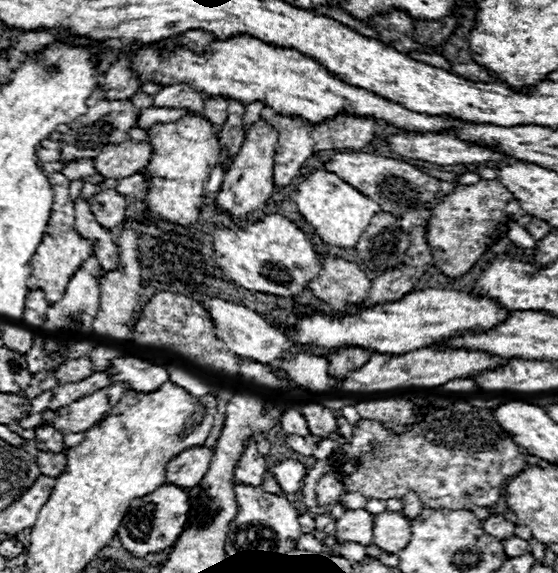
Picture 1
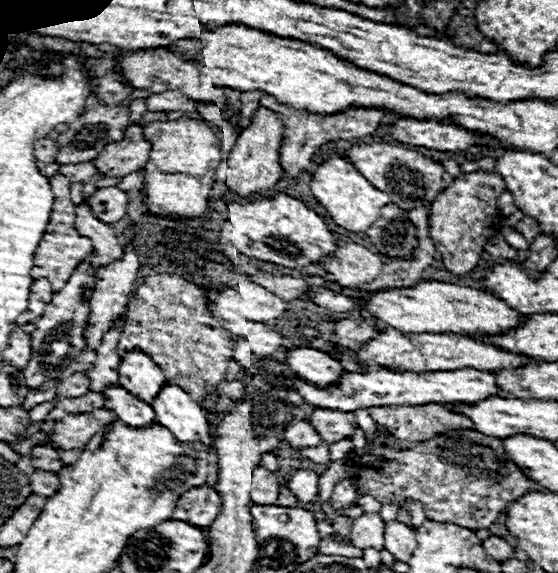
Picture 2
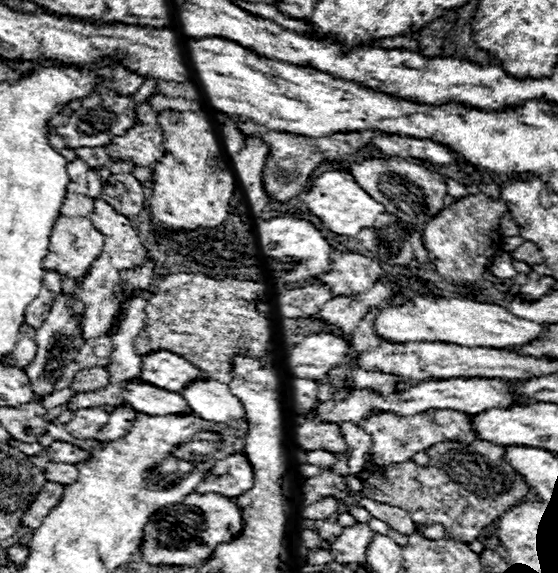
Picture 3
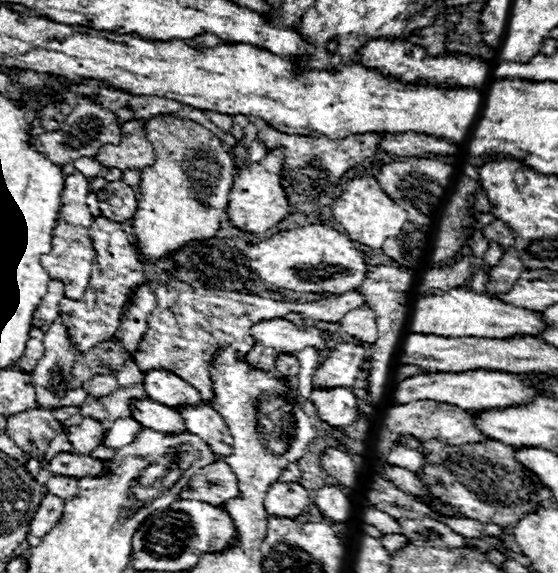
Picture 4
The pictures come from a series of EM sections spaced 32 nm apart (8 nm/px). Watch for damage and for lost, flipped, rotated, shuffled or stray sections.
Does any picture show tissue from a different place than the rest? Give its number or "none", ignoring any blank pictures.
none

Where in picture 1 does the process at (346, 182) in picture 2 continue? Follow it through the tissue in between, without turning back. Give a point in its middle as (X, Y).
(338, 212)

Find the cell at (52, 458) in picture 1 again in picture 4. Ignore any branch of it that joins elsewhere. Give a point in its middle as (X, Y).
(65, 487)

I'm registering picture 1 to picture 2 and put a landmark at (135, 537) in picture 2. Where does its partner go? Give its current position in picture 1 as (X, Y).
(132, 508)

